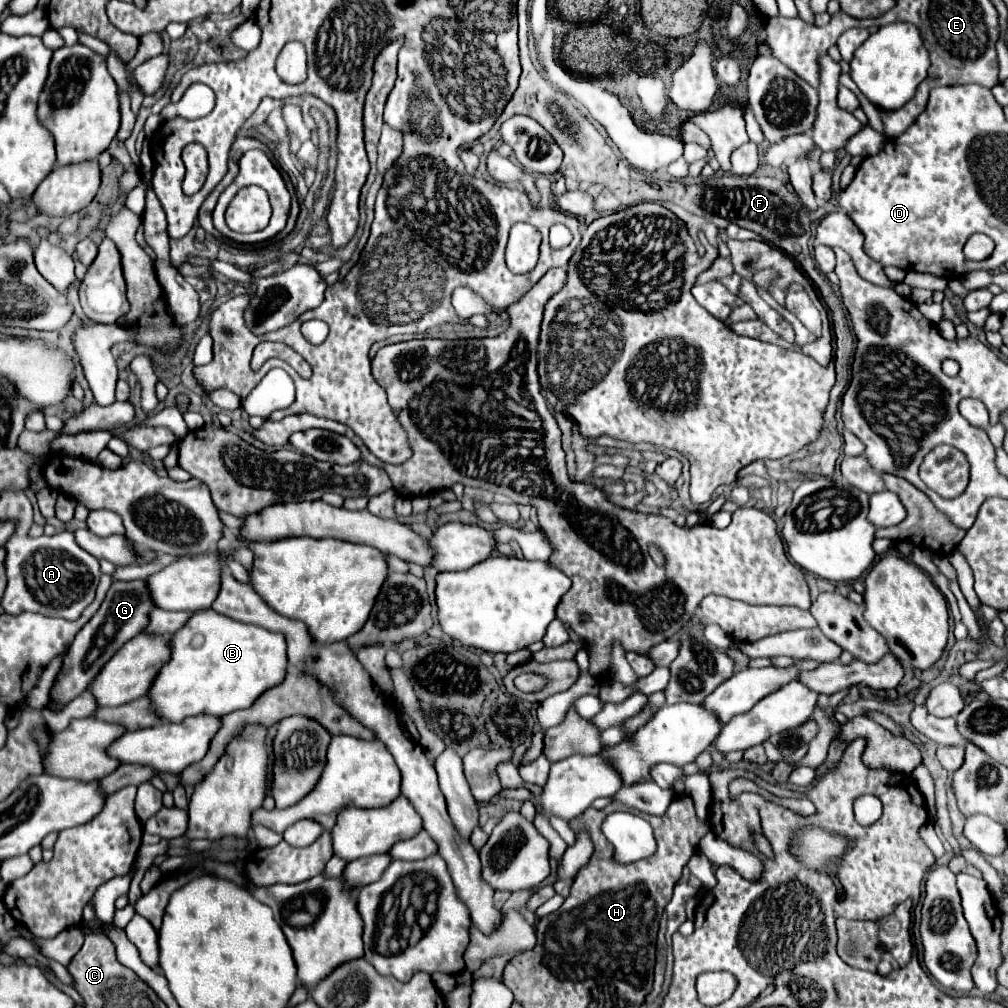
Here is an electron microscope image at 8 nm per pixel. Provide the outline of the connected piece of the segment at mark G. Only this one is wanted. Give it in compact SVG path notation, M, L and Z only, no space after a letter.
M133 580L133 582L113 582L109 588L101 608L95 612L95 616L81 628L81 632L75 636L69 654L65 656L63 668L59 670L57 684L51 690L51 704L53 708L63 708L67 702L71 702L75 696L79 696L83 690L91 686L95 676L101 672L101 668L111 660L111 656L131 638L141 634L141 628L149 624L149 612L153 612L155 604L149 596L149 590L145 588L145 580Z

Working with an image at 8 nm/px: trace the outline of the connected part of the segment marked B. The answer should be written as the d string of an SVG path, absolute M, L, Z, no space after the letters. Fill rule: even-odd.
M215 610L197 612L181 630L171 634L171 648L173 648L171 662L161 668L161 672L157 674L149 690L153 708L157 710L157 714L163 720L171 720L171 722L181 722L201 712L225 716L233 710L249 708L257 700L257 696L281 684L281 680L285 680L287 676L287 644L283 634L269 632L255 624L243 624L243 622L225 618Z

